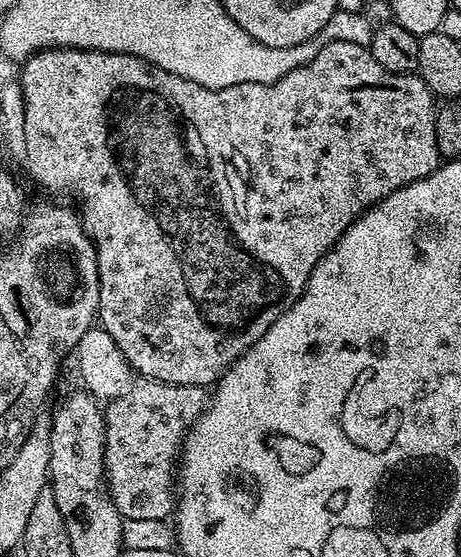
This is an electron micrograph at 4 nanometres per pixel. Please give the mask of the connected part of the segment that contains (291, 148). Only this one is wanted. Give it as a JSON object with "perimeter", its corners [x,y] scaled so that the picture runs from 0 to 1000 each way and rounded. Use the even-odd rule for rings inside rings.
{"perimeter":[[[718,75],[709,83],[701,83],[701,90],[692,90],[692,97],[683,97],[683,104],[675,104],[675,111],[631,126],[631,133],[614,133],[614,140],[605,140],[586,151],[527,147],[518,154],[451,158],[449,154],[432,154],[432,147],[388,140],[388,133],[371,133],[362,126],[354,126],[299,101],[249,97],[247,93],[208,93],[206,90],[180,90],[178,86],[95,86],[91,93],[78,93],[43,117],[41,145],[50,165],[50,183],[56,187],[52,246],[56,250],[59,276],[50,289],[52,300],[63,300],[63,316],[85,336],[100,338],[106,345],[158,345],[161,355],[167,357],[169,368],[165,366],[165,372],[171,375],[176,402],[184,409],[184,418],[200,431],[206,451],[210,451],[215,531],[208,573],[215,576],[217,587],[247,609],[252,621],[267,636],[267,643],[299,677],[351,682],[358,689],[453,693],[477,682],[479,673],[657,530],[688,472],[716,452],[725,434],[798,373],[809,372],[831,355],[839,355],[839,348],[848,348],[857,341],[941,309],[961,287],[957,273],[946,266],[944,219],[952,194],[948,187],[939,189],[939,183],[944,183],[939,163],[928,158],[905,133],[857,133],[848,126],[831,126],[831,118],[822,118],[822,111],[813,111],[813,104],[803,97],[798,84],[770,75]]]}

